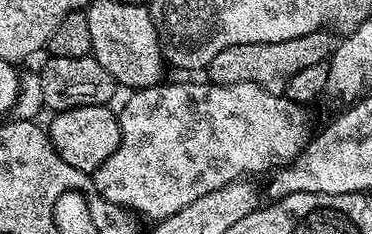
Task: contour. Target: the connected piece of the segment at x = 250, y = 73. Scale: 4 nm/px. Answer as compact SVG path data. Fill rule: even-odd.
M326 29L313 31L292 41L232 45L216 53L216 57L212 57L206 64L204 71L205 74L210 74L208 76L210 83L251 83L260 85L265 91L282 93L285 92L286 86L296 73L329 60L335 46L335 36Z

